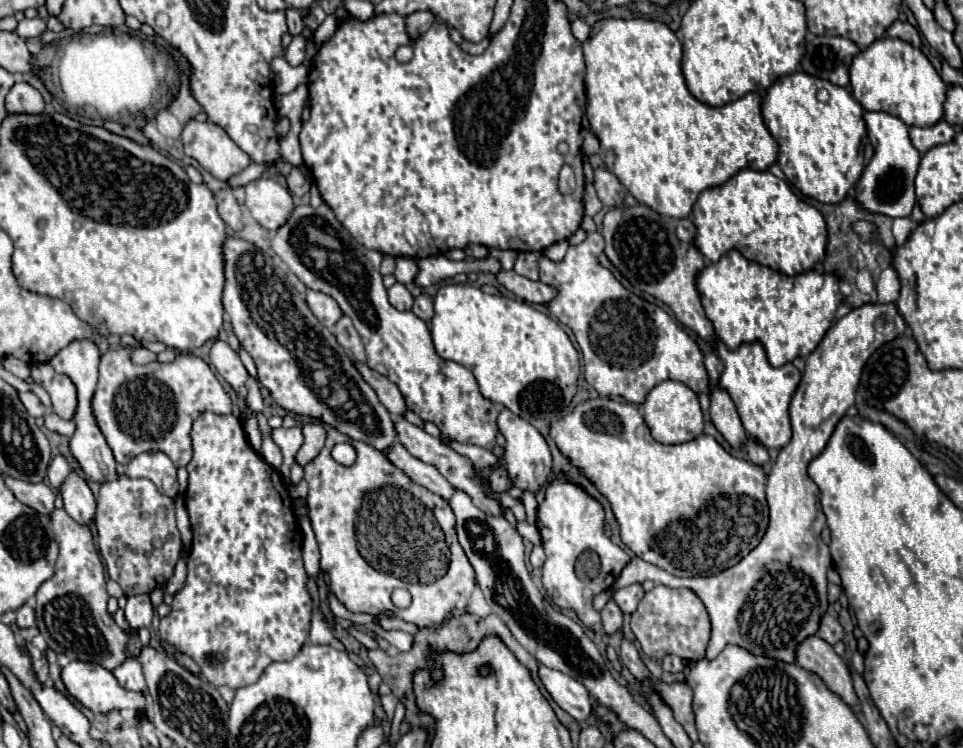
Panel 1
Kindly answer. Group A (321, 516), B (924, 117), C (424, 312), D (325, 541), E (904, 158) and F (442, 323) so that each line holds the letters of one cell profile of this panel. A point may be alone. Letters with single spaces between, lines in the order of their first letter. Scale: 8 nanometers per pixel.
A D
B
C
E
F

